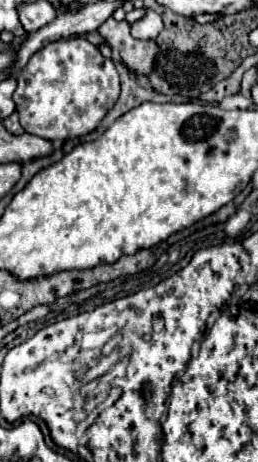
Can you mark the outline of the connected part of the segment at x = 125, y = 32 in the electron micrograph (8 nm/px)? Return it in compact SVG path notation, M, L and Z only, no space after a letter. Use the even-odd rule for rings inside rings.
M109 17L97 31L111 49L119 51L123 63L129 69L133 69L135 73L143 73L143 75L151 71L153 59L159 49L155 41L135 39L131 35L131 25L127 21L115 21L113 17Z

